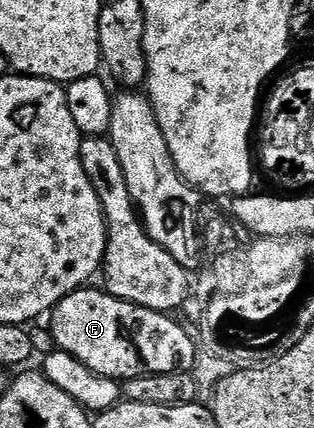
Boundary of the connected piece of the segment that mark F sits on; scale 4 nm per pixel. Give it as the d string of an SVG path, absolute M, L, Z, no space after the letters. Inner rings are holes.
M84 286L79 289L79 291L74 292L73 294L69 294L66 296L61 303L56 306L56 308L51 309L49 313L49 321L51 320L51 336L53 339L55 339L54 347L58 349L58 351L64 352L65 354L73 354L73 358L77 358L77 362L81 362L85 366L89 366L89 370L93 370L93 374L99 374L101 376L104 376L105 378L109 380L117 380L120 382L126 382L128 380L136 380L138 376L142 375L159 375L161 373L175 373L175 372L181 372L181 373L188 373L189 371L192 371L194 369L196 359L199 355L198 348L195 348L196 341L194 340L194 337L190 336L187 332L186 327L181 324L177 324L173 319L174 317L166 317L164 320L166 320L165 323L162 324L161 330L162 332L158 332L158 324L155 323L156 320L159 320L158 313L149 311L146 308L143 307L137 307L135 304L130 304L129 302L125 302L124 300L118 300L117 297L111 295L110 292L106 290L100 290L100 292L94 292L94 287L91 286ZM133 328L137 328L139 330L143 330L143 338L144 340L137 340L133 342L131 340L131 336L129 333L127 333L127 330L131 330Z

